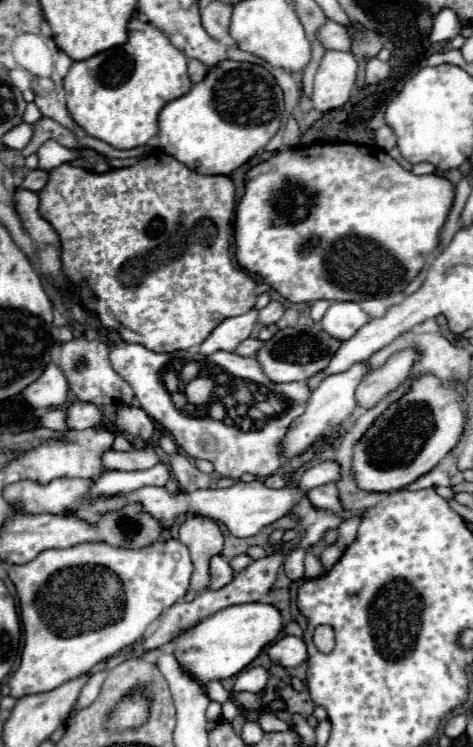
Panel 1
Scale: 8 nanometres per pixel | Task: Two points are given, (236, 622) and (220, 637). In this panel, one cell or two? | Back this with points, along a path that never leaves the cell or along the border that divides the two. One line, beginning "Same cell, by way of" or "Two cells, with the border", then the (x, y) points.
Same cell, by way of (229, 632)

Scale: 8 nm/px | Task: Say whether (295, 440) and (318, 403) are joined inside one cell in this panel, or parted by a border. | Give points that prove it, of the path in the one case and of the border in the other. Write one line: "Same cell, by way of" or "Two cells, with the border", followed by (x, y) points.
Same cell, by way of (308, 422)

